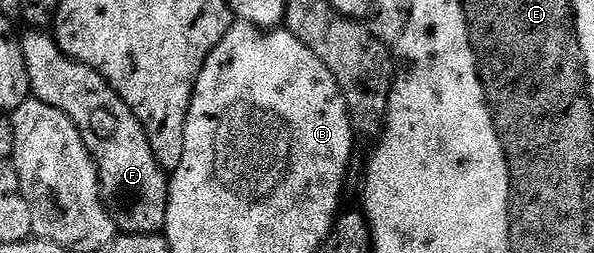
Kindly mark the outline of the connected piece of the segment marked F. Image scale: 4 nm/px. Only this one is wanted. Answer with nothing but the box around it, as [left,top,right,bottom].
[22,29,169,235]

